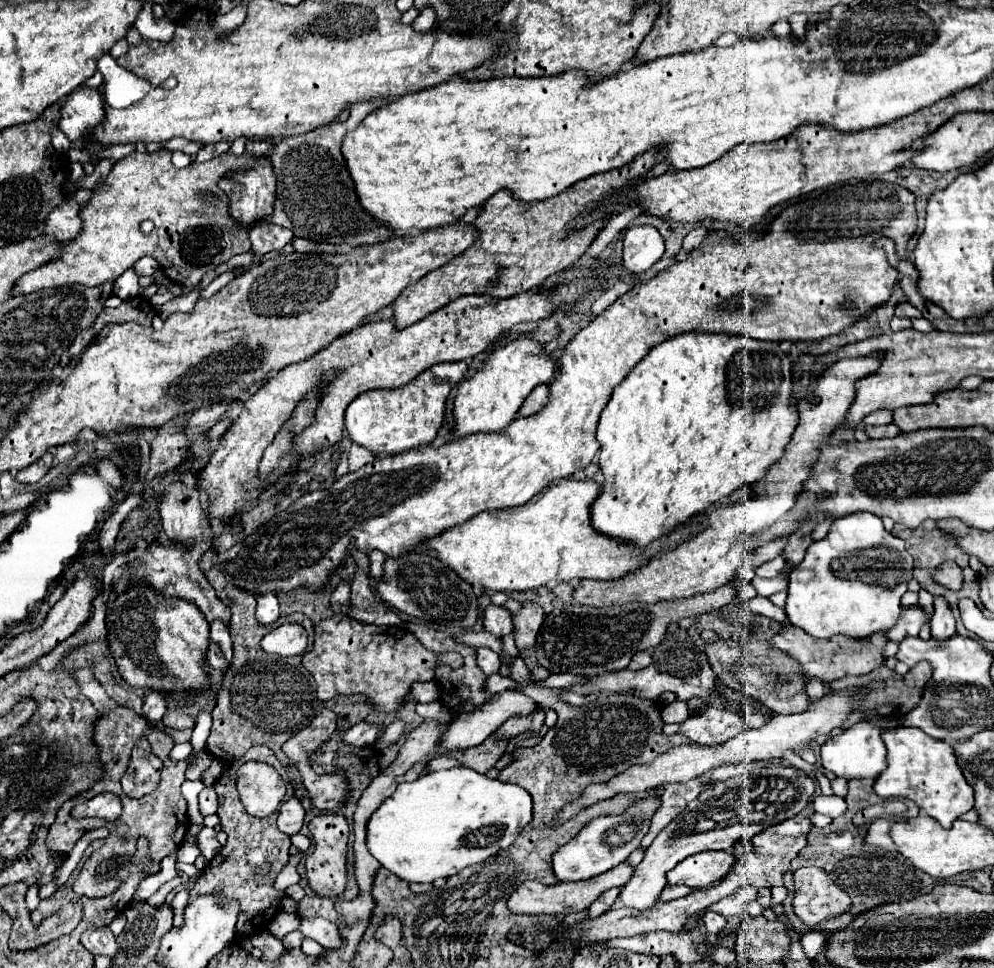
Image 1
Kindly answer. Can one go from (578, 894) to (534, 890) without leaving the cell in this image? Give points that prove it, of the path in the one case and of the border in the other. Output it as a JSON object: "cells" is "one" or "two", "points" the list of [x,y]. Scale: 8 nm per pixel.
{"cells":"one","points":[[558,892]]}

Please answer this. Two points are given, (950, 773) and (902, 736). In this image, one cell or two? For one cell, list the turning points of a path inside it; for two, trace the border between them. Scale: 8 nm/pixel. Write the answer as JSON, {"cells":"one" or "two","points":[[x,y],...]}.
{"cells":"one","points":[[933,755]]}

